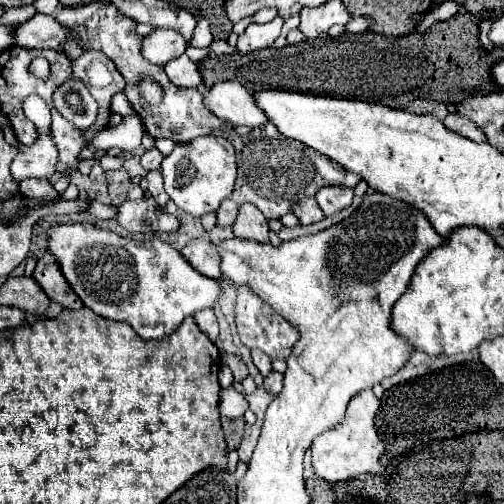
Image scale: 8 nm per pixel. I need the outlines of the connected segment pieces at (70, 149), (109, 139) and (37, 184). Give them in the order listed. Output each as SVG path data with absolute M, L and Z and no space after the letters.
M51 109L53 139L58 147L59 157L57 169L65 173L68 169L77 170L78 155L87 141L81 131L65 120L55 109Z
M134 113L134 115L124 117L120 125L106 127L100 133L96 133L96 137L92 139L92 145L102 151L108 151L110 147L118 147L118 149L130 153L134 149L140 149L142 137L144 137L142 119L138 119L138 115Z
M24 179L22 193L24 197L28 195L28 199L44 199L44 201L60 199L60 193L46 179Z

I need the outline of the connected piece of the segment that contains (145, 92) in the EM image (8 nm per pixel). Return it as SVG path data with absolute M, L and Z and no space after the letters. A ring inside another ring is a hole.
M142 79L140 83L140 95L144 99L144 103L160 103L162 101L162 87L158 87L158 83L154 83L154 79Z

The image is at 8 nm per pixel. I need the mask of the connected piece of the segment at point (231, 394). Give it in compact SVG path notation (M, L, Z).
M232 387L220 391L220 415L228 419L238 419L244 417L246 409L248 409L248 401L242 393L238 393Z

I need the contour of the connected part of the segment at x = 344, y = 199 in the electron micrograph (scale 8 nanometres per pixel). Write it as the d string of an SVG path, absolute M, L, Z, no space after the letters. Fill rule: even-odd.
M322 187L316 193L316 201L326 217L340 213L344 207L348 207L352 203L352 197L354 193L348 187Z

